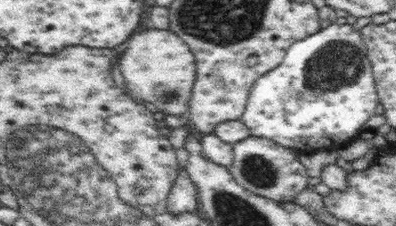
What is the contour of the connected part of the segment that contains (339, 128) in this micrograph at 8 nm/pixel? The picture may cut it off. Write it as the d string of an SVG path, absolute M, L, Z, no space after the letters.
M351 21L334 22L326 28L320 28L318 33L306 36L304 40L295 41L287 49L283 60L251 85L241 121L252 136L268 138L303 153L322 148L337 150L362 136L364 125L376 115L379 101L375 83L361 32L351 26Z

